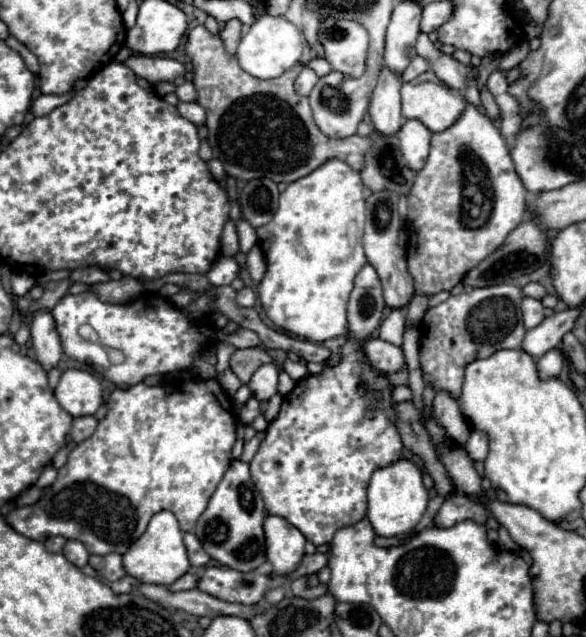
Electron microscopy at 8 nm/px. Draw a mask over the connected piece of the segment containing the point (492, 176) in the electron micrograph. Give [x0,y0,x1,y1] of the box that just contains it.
[407,104,527,294]

